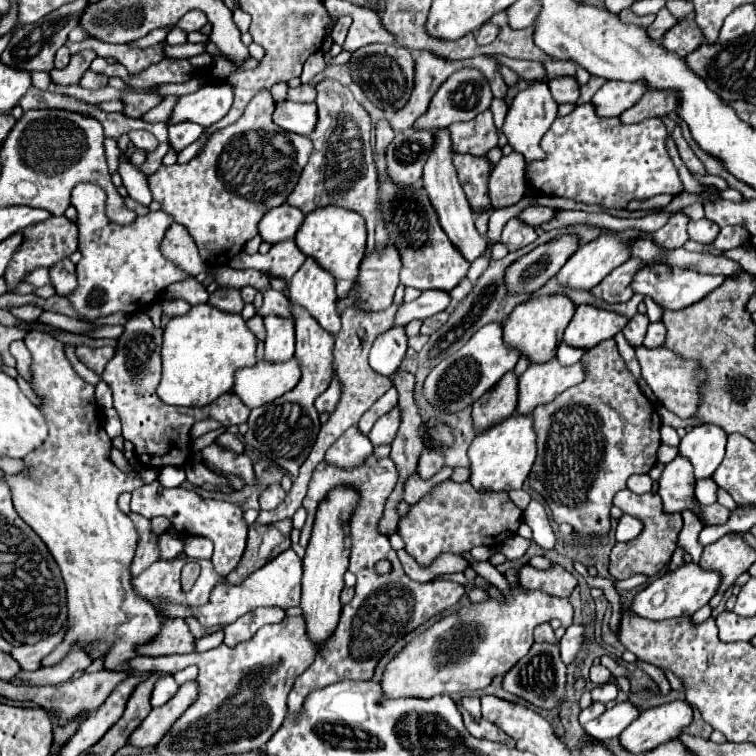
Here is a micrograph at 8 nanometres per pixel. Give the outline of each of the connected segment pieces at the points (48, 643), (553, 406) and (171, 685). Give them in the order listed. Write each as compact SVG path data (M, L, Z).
M65 620L65 624L61 626L59 632L49 634L47 638L41 638L35 644L23 644L23 646L15 646L11 656L21 664L23 670L39 670L41 668L41 660L51 654L65 638L65 632L69 630L69 620Z
M613 338L597 344L593 350L587 350L581 358L581 364L585 366L585 380L565 390L549 406L539 406L531 414L537 434L537 458L529 474L529 486L545 498L557 524L567 522L581 536L603 538L611 530L609 510L613 506L613 496L625 488L625 482L631 474L649 472L657 460L655 454L661 444L661 420L655 414L653 404L647 400L627 370Z
M173 676L159 678L153 688L153 694L151 694L151 706L163 706L165 702L169 702L177 694L177 690L179 690L179 686L173 680Z

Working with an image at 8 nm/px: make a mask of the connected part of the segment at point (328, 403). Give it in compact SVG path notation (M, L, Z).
M333 374L329 388L315 400L315 408L319 412L335 412L339 400L341 400L341 394L343 394L343 384L341 384L339 376Z

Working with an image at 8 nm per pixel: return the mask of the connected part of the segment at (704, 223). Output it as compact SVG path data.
M697 220L697 222L689 222L689 238L695 240L695 242L701 242L701 244L713 244L717 234L719 234L719 228L717 224L709 222L709 220Z

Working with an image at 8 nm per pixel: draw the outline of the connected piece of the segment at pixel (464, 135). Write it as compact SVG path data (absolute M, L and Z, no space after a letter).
M491 110L481 112L469 122L455 122L449 128L453 150L485 156L493 146L497 146L497 128L493 124Z

